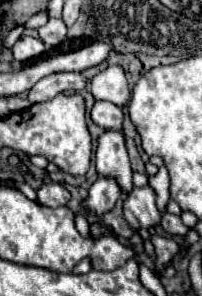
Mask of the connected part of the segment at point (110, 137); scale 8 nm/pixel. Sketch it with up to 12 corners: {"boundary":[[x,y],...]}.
{"boundary":[[119,130],[97,138],[95,166],[129,192],[131,164]]}

